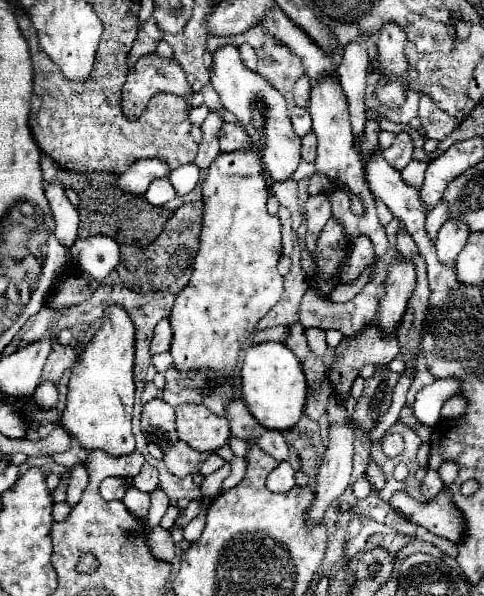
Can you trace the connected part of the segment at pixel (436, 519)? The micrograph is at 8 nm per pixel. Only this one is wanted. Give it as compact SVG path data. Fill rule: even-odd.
M447 487L437 495L437 499L425 503L419 503L405 491L399 491L391 499L391 509L443 539L449 539L453 543L461 543L465 539L467 527L463 513L455 507Z

